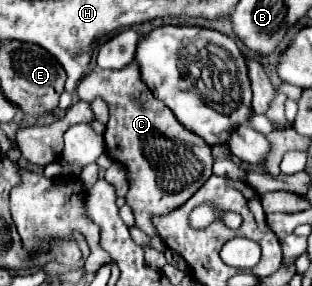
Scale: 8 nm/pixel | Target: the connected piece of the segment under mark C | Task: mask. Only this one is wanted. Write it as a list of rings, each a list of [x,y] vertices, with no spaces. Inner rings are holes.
[[[136,63],[118,71],[96,67],[80,81],[78,95],[84,101],[100,97],[108,103],[110,121],[104,131],[106,153],[126,169],[126,181],[130,185],[126,203],[132,207],[136,225],[144,233],[156,235],[152,217],[178,209],[178,205],[186,203],[188,197],[212,175],[214,157],[210,145],[206,145],[196,133],[190,133],[190,129],[186,129],[162,101],[154,99],[150,89],[140,81]]]

